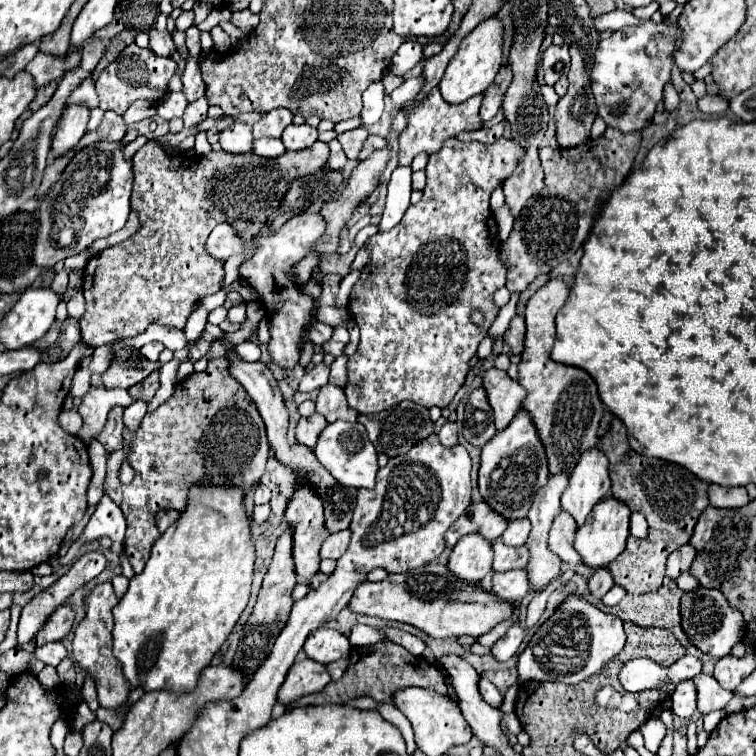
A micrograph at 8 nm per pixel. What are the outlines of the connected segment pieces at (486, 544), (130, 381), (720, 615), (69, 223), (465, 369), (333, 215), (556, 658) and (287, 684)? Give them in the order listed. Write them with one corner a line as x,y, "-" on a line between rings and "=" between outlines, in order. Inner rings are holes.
467,534
455,544
449,556
449,570
463,582
471,584
483,580
483,576
491,570
491,562
491,542
481,538
479,534
=
115,342
115,352
109,362
109,368
101,374
105,388
131,388
133,384
147,378
157,364
149,362
139,354
139,350
=
697,588
693,592
685,592
685,596
681,598
681,616
683,616
683,628
687,632
687,636
691,638
691,642
715,656
715,658
723,658
731,652
731,648
741,642
743,634
745,634
745,620
743,614
739,610
733,610
733,606
729,606
727,598
719,592
719,590
709,590
709,588
=
95,142
75,152
59,182
45,194
39,206
39,234
35,240
35,264
51,268
57,262
89,248
95,240
121,230
129,216
129,196
133,188
133,164
123,156
125,144
=
447,138
445,144
441,146
441,150
437,154
429,156
427,162
427,186
423,190
423,198
409,206
403,220
389,232
379,232
375,236
369,238
369,246
371,246
371,260
361,268
361,278
359,282
353,286
351,290
351,298
349,298
349,312
353,316
353,320
357,322
359,330
361,330
361,342
357,352
349,358
349,382
345,386
345,396
351,408
355,408
359,414
377,414
393,404
399,404
401,400
411,400
417,402
425,408
431,406
439,406
445,408
449,406
449,402
455,398
457,390
463,386
467,374
469,374
469,360
477,354
477,346
479,342
487,336
489,326
493,324
493,320
497,318
499,308
493,304
493,292
497,288
505,286
505,266
499,260
499,238
497,238
497,222
495,216
489,208
489,198
491,192
501,186
505,182
505,178
509,178
509,174
513,174
513,168
521,162
521,158
525,156
525,148
521,148
517,142
513,142
511,138
499,138
493,144
483,144
483,142
461,142
457,138
-
479,308
485,314
485,328
479,328
471,322
471,310
=
385,142
383,148
373,152
369,158
365,158
365,160
353,170
353,174
351,174
351,178
347,180
347,186
343,188
343,192
341,192
335,200
323,204
321,214
323,214
323,218
327,220
327,232
323,234
321,242
317,242
317,244
313,246
313,250
317,250
317,252
327,252
327,254
339,250
339,242
341,242
341,236
339,236
339,234
341,234
341,230
347,228
347,222
349,222
349,218
353,216
353,212
357,210
357,206
361,204
361,200
367,198
367,196
379,186
381,176
383,176
383,172
385,172
385,166
387,166
387,162
389,162
389,154
391,154
391,144
=
579,594
567,596
555,612
541,624
533,634
527,648
519,656
517,670
519,682
527,680
549,680
563,684
579,684
595,676
611,658
615,658
625,646
625,630
621,618
613,618
587,602
=
309,658
303,662
295,662
287,672
283,686
279,688
277,704
281,704
283,708
289,708
299,698
313,692
321,692
321,688
325,688
329,682
331,682
331,676
323,664
317,664

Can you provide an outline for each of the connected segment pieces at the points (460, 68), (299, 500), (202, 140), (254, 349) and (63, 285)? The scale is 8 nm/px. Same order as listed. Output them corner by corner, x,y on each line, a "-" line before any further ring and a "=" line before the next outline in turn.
497,16
485,18
475,30
471,30
463,38
459,52
449,62
447,72
445,72
445,76
439,84
439,90
441,90
441,96
445,98
445,102
461,104
467,98
487,90
487,86
495,80
497,70
503,64
503,38
505,38
505,28
503,28
503,22
=
295,484
295,492
291,496
291,500
287,502
287,510
285,510
285,526
293,530
293,560
295,560
295,570
299,576
303,576
305,580
311,580
317,572
319,572
319,550
321,544
325,542
325,538
331,536
329,530
325,530
325,514
323,514
323,502
321,496
317,494
317,490
309,490
309,486
297,486
=
200,132
195,137
194,151
197,156
206,156
212,150
207,140
206,132
=
243,342
243,344
235,346
235,352
239,354
239,358
243,358
247,362
255,362
261,358
261,350
255,342
=
59,270
57,274
55,274
55,280
53,280
53,284
51,284
51,290
55,292
55,294
59,294
59,296
63,296
63,292
67,290
67,270

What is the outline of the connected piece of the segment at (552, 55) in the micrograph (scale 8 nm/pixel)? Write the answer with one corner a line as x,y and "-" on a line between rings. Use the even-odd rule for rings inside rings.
551,44
541,58
541,66
543,66
545,84
553,86
561,76
567,76
569,72
569,46

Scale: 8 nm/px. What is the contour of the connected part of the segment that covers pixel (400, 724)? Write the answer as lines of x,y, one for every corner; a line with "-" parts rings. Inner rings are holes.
377,704
377,712
387,720
387,722
391,722
391,724
395,724
397,728
399,728
399,732
401,732
401,736
405,738
405,742
407,742
407,752
409,754
413,754
415,752
415,740
413,740
413,728
411,728
411,722
395,708
395,706
391,706
391,704

